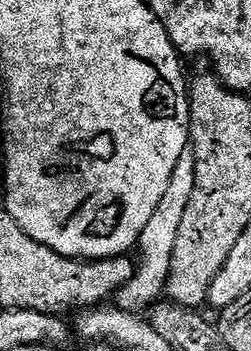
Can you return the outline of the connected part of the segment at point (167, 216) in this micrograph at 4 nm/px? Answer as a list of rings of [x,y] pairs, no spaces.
[[[189,149],[182,153],[174,173],[170,177],[170,185],[166,189],[166,197],[154,209],[154,217],[142,229],[142,237],[138,244],[140,259],[135,264],[133,279],[118,292],[119,306],[133,313],[143,312],[151,308],[165,294],[170,273],[170,261],[174,257],[174,241],[178,237],[178,225],[182,225],[182,213],[186,213],[186,205],[194,193],[194,153]]]

